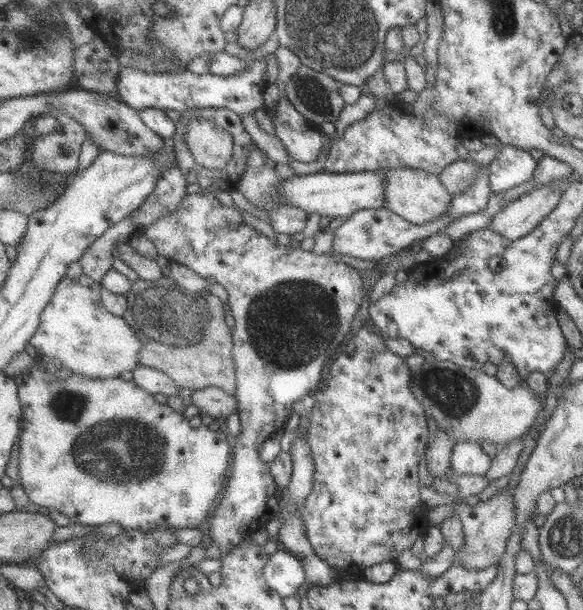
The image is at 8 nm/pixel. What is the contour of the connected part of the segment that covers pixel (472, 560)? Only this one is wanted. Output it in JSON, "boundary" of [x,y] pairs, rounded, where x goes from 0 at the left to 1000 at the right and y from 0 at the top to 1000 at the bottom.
{"boundary":[[[878,803],[870,807],[870,813],[863,810],[846,811],[839,818],[825,821],[787,821],[775,830],[760,826],[750,828],[736,839],[732,851],[739,861],[753,861],[758,851],[768,849],[777,843],[784,843],[787,854],[792,861],[794,890],[792,895],[779,905],[784,916],[782,923],[798,933],[832,933],[842,926],[851,926],[858,910],[864,905],[868,884],[871,877],[877,877],[877,866],[882,859],[882,828],[878,823]]]}

